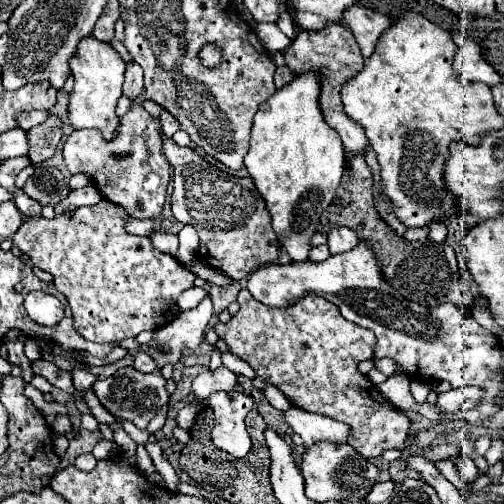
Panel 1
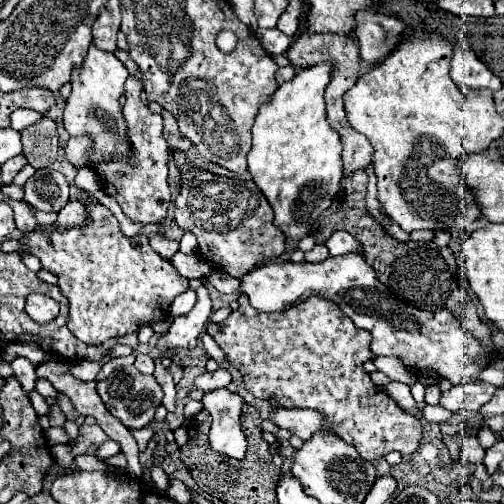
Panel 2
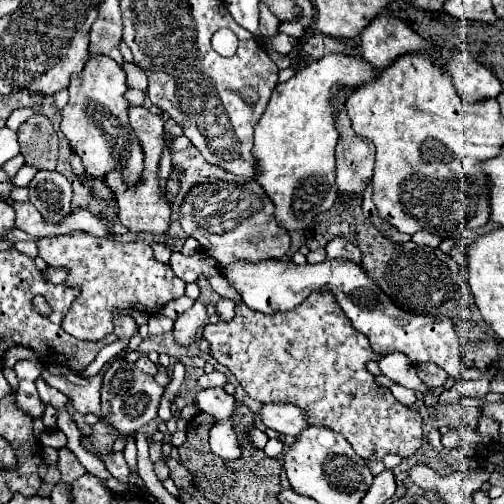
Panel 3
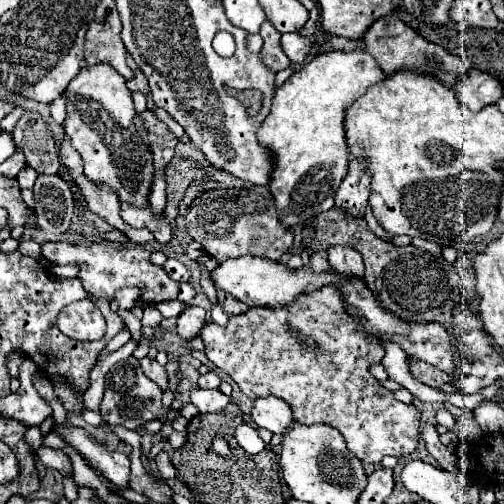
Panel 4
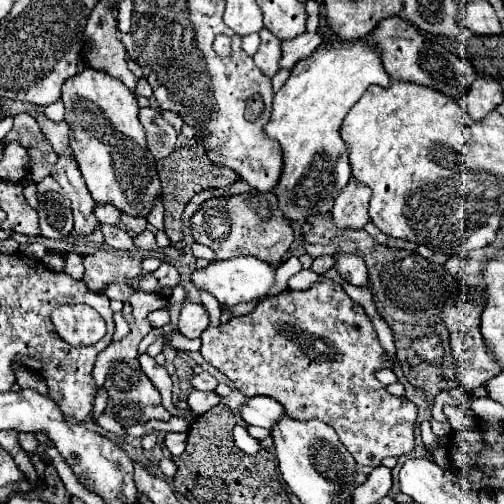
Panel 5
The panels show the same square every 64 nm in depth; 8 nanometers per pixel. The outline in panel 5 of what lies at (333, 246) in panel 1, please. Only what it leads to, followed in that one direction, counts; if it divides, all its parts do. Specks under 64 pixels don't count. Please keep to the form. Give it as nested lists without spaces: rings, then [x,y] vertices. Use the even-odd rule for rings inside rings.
[[[336,256],[336,270],[352,286],[368,286],[368,272],[358,256]]]

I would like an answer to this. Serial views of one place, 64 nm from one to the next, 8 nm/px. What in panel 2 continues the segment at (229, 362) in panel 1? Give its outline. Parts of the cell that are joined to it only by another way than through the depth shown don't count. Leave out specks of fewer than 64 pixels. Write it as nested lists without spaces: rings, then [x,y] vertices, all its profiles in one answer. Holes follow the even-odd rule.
[[[207,333],[202,337],[203,348],[210,358],[213,358],[218,361],[225,362],[224,352],[222,349],[216,344],[216,341],[209,336]]]

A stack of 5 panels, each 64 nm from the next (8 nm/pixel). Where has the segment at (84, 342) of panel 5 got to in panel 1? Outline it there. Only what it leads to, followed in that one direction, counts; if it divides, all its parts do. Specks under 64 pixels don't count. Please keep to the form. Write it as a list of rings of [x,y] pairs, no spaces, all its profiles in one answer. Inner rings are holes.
[[[98,202],[98,204],[94,204],[94,206],[78,208],[78,210],[76,210],[74,214],[70,214],[70,216],[66,216],[66,214],[58,214],[58,216],[54,216],[52,220],[48,220],[48,218],[44,218],[44,216],[28,218],[28,220],[20,226],[20,230],[14,234],[14,246],[20,248],[24,254],[28,254],[34,266],[38,266],[38,268],[42,268],[42,270],[46,270],[46,272],[50,272],[50,274],[54,276],[54,286],[60,290],[60,294],[66,296],[66,300],[68,300],[68,304],[70,304],[70,308],[72,308],[74,328],[80,332],[80,336],[84,336],[84,338],[90,340],[90,342],[98,342],[98,344],[102,344],[102,342],[120,342],[122,338],[138,336],[138,334],[144,332],[144,330],[156,330],[156,328],[166,326],[172,318],[178,316],[176,298],[178,298],[184,290],[192,288],[194,278],[196,278],[192,272],[184,270],[184,268],[176,262],[174,256],[164,254],[164,252],[158,252],[158,250],[152,246],[150,238],[142,238],[142,236],[126,234],[126,230],[124,230],[126,218],[128,218],[128,214],[124,212],[124,208],[120,208],[120,206],[112,204],[112,202]]]

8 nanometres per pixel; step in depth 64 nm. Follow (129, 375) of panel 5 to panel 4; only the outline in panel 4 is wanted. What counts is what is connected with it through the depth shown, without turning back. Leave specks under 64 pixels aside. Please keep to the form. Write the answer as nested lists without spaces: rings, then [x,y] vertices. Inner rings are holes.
[[[128,358],[128,360],[118,362],[110,368],[108,388],[106,388],[102,404],[100,404],[100,414],[108,424],[120,424],[128,430],[136,430],[138,426],[142,426],[148,420],[170,422],[176,418],[176,414],[164,410],[160,388],[156,388],[156,384],[152,384],[152,380],[148,380],[144,376],[136,358]]]

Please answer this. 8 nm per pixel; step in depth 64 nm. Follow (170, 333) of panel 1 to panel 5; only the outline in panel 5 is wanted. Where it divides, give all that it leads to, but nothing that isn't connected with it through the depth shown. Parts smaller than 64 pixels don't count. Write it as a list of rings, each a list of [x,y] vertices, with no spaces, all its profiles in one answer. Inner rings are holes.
[[[186,302],[180,310],[178,318],[178,332],[184,334],[186,338],[200,338],[200,334],[210,326],[208,312],[202,304],[196,302]]]

